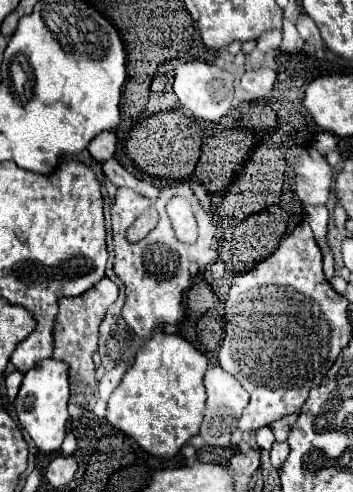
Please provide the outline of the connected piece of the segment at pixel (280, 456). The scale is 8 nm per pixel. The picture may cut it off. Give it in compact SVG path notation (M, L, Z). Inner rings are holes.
M273 443L273 449L271 449L271 465L275 469L279 469L285 463L287 455L289 455L289 445L287 443Z

